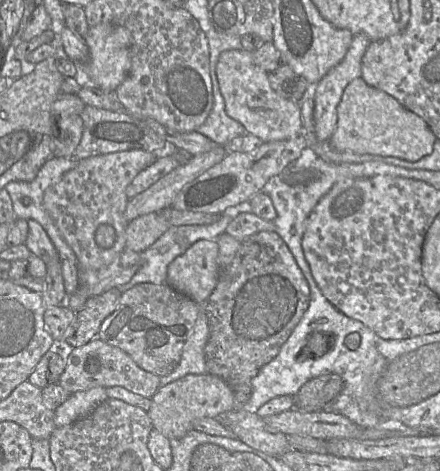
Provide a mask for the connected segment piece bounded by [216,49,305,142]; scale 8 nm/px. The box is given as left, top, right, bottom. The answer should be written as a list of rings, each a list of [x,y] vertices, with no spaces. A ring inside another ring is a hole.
[[[244,49],[223,51],[216,65],[216,75],[227,115],[240,122],[249,134],[259,137],[263,142],[286,140],[300,134],[305,136],[299,104],[281,97],[271,88],[268,73],[254,63],[252,52]]]

